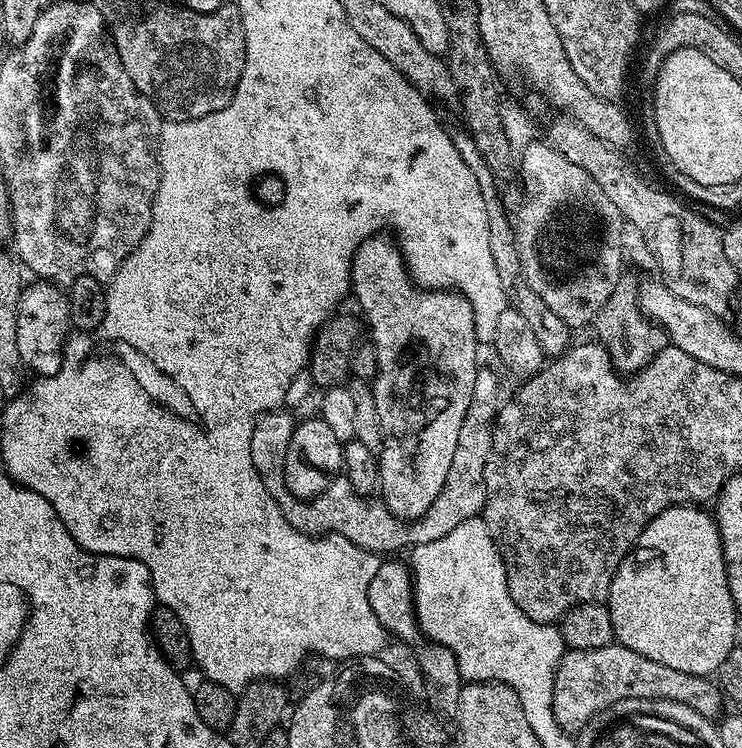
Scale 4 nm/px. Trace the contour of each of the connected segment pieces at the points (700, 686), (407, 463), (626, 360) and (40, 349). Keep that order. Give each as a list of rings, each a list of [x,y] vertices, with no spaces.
[[[615,642],[598,650],[565,651],[554,678],[554,718],[558,718],[564,732],[579,732],[599,712],[614,706],[614,702],[630,698],[682,702],[703,716],[716,718],[721,715],[722,693],[709,677],[686,674],[671,666],[662,666],[662,662],[650,662],[650,658],[634,654],[634,650]]]
[[[388,234],[371,236],[362,242],[362,246],[358,246],[358,250],[352,259],[352,286],[350,292],[353,297],[356,295],[356,304],[360,307],[361,312],[359,312],[359,315],[366,325],[367,335],[368,332],[372,335],[370,343],[376,350],[376,377],[370,382],[370,387],[374,398],[374,406],[378,406],[378,426],[382,430],[382,442],[378,449],[378,467],[380,469],[378,492],[382,497],[383,504],[395,516],[399,516],[403,521],[419,520],[422,514],[426,514],[426,510],[430,510],[430,506],[434,506],[434,498],[438,498],[438,494],[446,482],[446,474],[454,462],[458,430],[462,428],[462,418],[466,416],[466,410],[470,406],[470,398],[474,394],[474,378],[478,371],[478,363],[476,364],[478,341],[476,327],[474,326],[474,310],[470,306],[468,299],[461,296],[459,292],[438,288],[421,288],[408,274],[408,267],[404,264],[404,256],[400,253],[400,245]]]
[[[628,274],[621,275],[614,286],[614,294],[610,294],[610,298],[606,298],[606,302],[602,302],[602,306],[597,308],[595,324],[596,332],[600,335],[597,336],[599,343],[603,344],[617,373],[620,374],[639,372],[670,344],[667,332],[640,312],[638,281],[636,282],[635,278]]]
[[[37,279],[32,283],[36,284],[25,283],[21,287],[18,298],[18,354],[21,365],[27,371],[29,368],[36,372],[32,374],[43,378],[52,376],[60,369],[66,337],[70,332],[68,297],[49,281]]]

